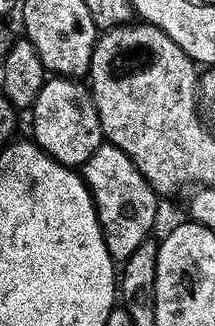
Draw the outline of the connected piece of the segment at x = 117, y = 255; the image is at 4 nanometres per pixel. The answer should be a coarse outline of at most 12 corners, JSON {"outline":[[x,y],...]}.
{"outline":[[120,147],[80,166],[111,258],[151,236],[159,194]]}

